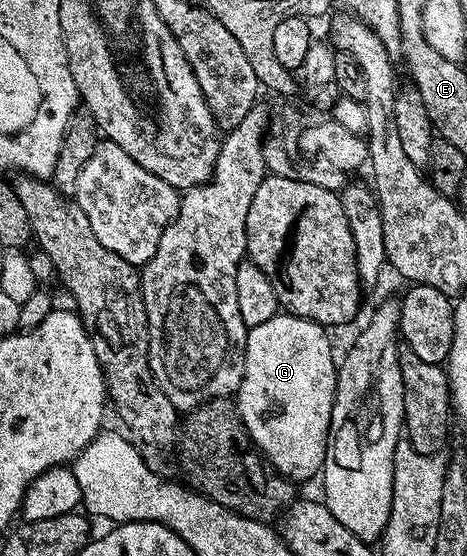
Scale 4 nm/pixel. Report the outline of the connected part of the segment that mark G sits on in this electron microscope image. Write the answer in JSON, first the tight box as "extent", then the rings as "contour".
{"extent":[236,315,338,483],"contour":[[[279,315],[268,319],[268,323],[253,326],[246,334],[244,379],[236,394],[238,413],[254,441],[255,450],[283,477],[289,477],[295,483],[306,481],[309,477],[317,478],[321,474],[326,446],[330,443],[330,420],[338,370],[326,333],[327,330],[314,321]]]}

